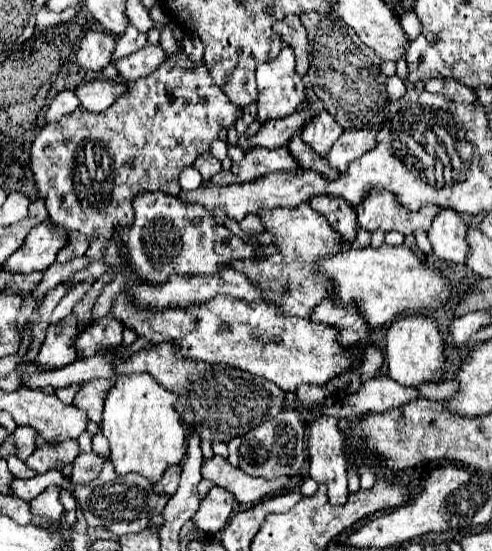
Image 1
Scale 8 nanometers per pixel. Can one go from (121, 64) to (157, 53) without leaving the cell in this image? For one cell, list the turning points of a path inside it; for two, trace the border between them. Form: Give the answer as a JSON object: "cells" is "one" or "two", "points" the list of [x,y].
{"cells":"one","points":[[127,72],[144,71]]}

